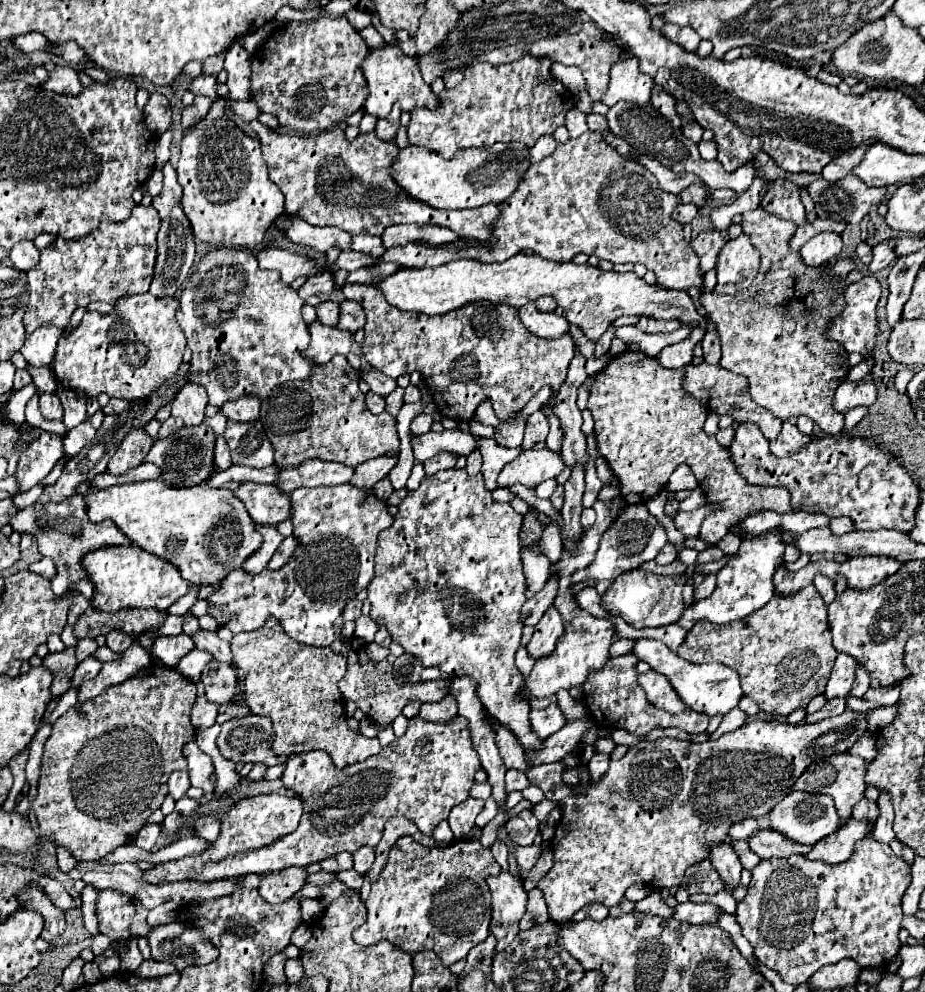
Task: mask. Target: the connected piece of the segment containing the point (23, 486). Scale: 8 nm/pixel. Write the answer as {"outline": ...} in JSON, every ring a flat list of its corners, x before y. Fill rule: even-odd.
{"outline":[[45,432,39,436,39,440,29,444,27,452,21,454,17,464,17,472,15,472,15,478,19,484,17,492,25,492,47,478,55,462,61,456,65,456,61,452,61,442,63,442,61,436]]}

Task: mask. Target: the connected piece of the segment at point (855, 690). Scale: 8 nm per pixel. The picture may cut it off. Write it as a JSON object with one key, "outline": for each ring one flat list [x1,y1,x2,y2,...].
{"outline":[[859,666,857,672,855,672,855,682,853,682,853,688,851,688,851,696,861,698,867,688,869,688,869,672,863,666]]}

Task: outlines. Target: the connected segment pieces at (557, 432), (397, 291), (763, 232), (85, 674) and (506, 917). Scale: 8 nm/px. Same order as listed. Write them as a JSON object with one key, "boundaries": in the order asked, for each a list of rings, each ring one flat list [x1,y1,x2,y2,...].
{"boundaries":[[[549,408,541,409,547,416,550,424,549,435,546,439,546,447,553,452,559,452,561,450,561,443,563,440,563,430,561,430,561,424,556,416,551,414]],[[519,252,501,264,483,264,477,260,457,260,439,268,403,268,379,282,389,304,401,310,415,310,423,314,445,314,467,302,491,300,507,306,521,308,529,300,541,296,553,296,563,308,563,316,579,326,589,340,601,338,601,334,619,316,647,316,663,320,679,320,691,328,707,328,709,320,697,312,691,296,685,290,657,288,647,284,635,272,605,272,599,266,553,262,537,258,537,254]],[[763,208,751,210,743,216,743,232,749,234,751,244,761,252,761,270,749,286,749,290,741,290,731,296,723,294,701,294,701,304,707,310,709,320,715,322,717,332,721,336,721,346,723,346,723,356,721,356,721,366,735,372,743,374,749,380,751,388,751,398,759,402,759,406,771,410,777,418,785,420,789,416,809,416,825,434,829,436,839,436,843,432,843,416,837,414,831,408,831,400,835,394,835,388,845,380,849,372,849,362,847,362,847,352,837,346,837,342,831,342,825,338,825,322,833,318,843,306,841,294,845,286,841,284,839,288,829,290,827,282,833,276,839,276,841,280,851,272,855,266,851,260,837,260,829,274,823,276,823,268,809,268,801,262,801,256,797,252,791,252,787,242,793,236,797,226,791,222,785,222,783,218,777,218,773,214,767,214]],[[89,656,89,658,85,658,83,662,77,664,77,668,75,668,75,672,73,672,69,684,71,684,73,688,75,688,75,686,81,686,83,682,93,680,93,678,99,674,99,670,101,670,101,662,99,662,97,658]],[[501,872,489,878,489,890,493,896,491,932,497,938,497,952,505,950,519,934,519,920,525,914,527,892,511,872]]]}

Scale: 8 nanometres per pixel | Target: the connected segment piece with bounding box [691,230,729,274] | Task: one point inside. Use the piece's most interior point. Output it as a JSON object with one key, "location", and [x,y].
{"location":[707,245]}

